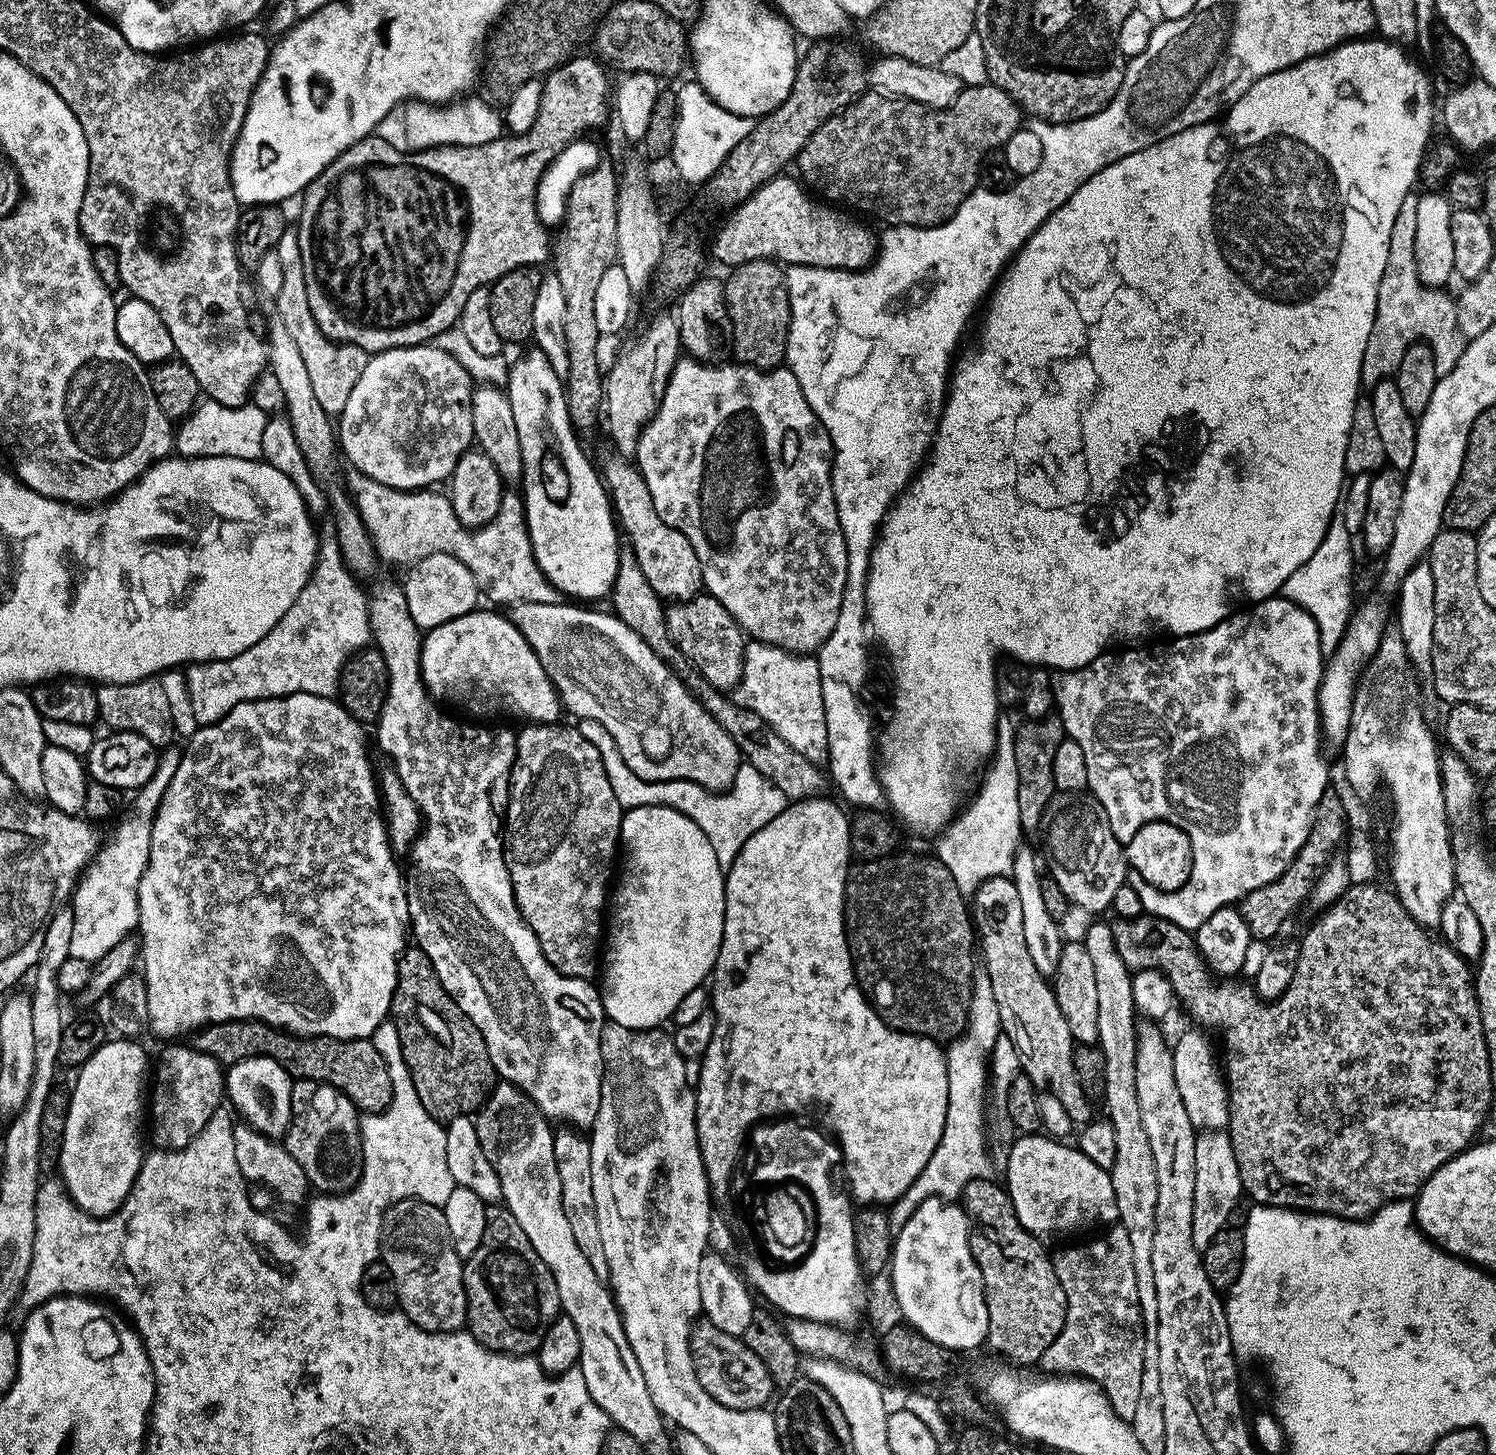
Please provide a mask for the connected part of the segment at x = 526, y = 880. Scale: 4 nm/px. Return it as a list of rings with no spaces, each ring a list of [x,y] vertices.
[[[557,722],[554,724],[534,724],[525,727],[525,732],[522,731],[516,737],[516,761],[512,767],[512,794],[508,797],[508,818],[506,821],[506,831],[503,833],[504,838],[504,857],[508,863],[508,869],[510,870],[510,878],[512,879],[512,885],[514,886],[514,894],[516,895],[516,901],[520,907],[520,913],[525,922],[530,926],[530,930],[534,930],[534,934],[538,938],[538,942],[542,946],[542,954],[546,954],[546,958],[550,962],[550,966],[554,966],[559,970],[563,976],[569,976],[572,980],[587,980],[593,979],[592,975],[597,975],[598,964],[596,968],[596,955],[601,955],[602,952],[602,937],[605,935],[605,920],[606,920],[606,909],[610,904],[610,885],[614,880],[614,869],[618,864],[618,853],[621,851],[622,845],[620,843],[620,835],[622,834],[622,822],[624,821],[624,813],[626,809],[618,802],[618,797],[614,794],[614,789],[610,787],[610,778],[606,775],[606,766],[602,766],[602,754],[598,754],[598,750],[595,746],[590,746],[590,742],[586,742],[586,738],[582,738],[579,727],[572,726],[572,728],[563,728],[563,723]]]

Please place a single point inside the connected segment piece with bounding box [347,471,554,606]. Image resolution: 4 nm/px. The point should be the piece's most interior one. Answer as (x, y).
(407, 527)

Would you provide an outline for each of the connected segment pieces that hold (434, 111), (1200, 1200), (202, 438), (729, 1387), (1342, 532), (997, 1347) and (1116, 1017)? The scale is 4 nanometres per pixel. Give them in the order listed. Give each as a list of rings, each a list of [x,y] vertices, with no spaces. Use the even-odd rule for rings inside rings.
[[[487,99],[467,100],[453,103],[451,106],[423,102],[409,103],[407,147],[413,153],[425,152],[427,148],[481,148],[501,139],[506,132],[505,117],[501,113],[499,116],[495,112],[497,109]]]
[[[1208,1130],[1196,1138],[1196,1177],[1194,1178],[1194,1246],[1201,1254],[1217,1238],[1218,1234],[1229,1227],[1228,1219],[1236,1212],[1240,1196],[1245,1195],[1242,1178],[1238,1170],[1238,1158],[1234,1158],[1231,1135],[1224,1130]]]
[[[205,399],[197,407],[195,413],[185,421],[184,427],[186,428],[181,432],[179,429],[175,433],[175,451],[189,460],[201,460],[202,458],[261,459],[264,455],[262,438],[266,435],[266,426],[270,416],[260,408],[252,407],[227,408],[218,402]]]
[[[707,1322],[697,1323],[692,1330],[692,1356],[706,1393],[722,1406],[734,1411],[754,1411],[767,1409],[773,1403],[772,1392],[775,1393],[777,1387],[766,1370],[766,1362],[762,1362],[741,1337],[726,1334],[726,1330],[718,1330],[718,1326]]]
[[[1342,518],[1333,520],[1318,554],[1310,558],[1296,574],[1284,583],[1283,599],[1294,602],[1314,622],[1318,622],[1320,641],[1325,657],[1332,657],[1343,642],[1349,624],[1352,623],[1354,607],[1352,608],[1352,544],[1354,538],[1350,530],[1346,530],[1346,522]]]
[[[993,1179],[975,1180],[968,1185],[960,1198],[962,1204],[965,1204],[963,1207],[968,1223],[971,1254],[976,1265],[982,1270],[987,1310],[990,1315],[987,1349],[1020,1368],[1039,1365],[1046,1350],[1061,1336],[1068,1317],[1068,1309],[1064,1306],[1064,1301],[1067,1300],[1066,1290],[1057,1276],[1055,1261],[1044,1248],[1045,1243],[1022,1226],[1007,1189],[1001,1185],[999,1187]]]
[[[1111,923],[1094,925],[1089,930],[1088,937],[1083,937],[1082,943],[1090,950],[1090,959],[1094,961],[1094,975],[1098,982],[1098,1046],[1104,1051],[1106,1058],[1106,1090],[1103,1103],[1108,1104],[1106,1119],[1114,1126],[1114,1138],[1118,1138],[1118,1158],[1110,1171],[1114,1194],[1118,1198],[1119,1223],[1130,1236],[1133,1246],[1151,1246],[1154,1242],[1154,1226],[1158,1212],[1158,1170],[1154,1170],[1154,1153],[1150,1151],[1150,1138],[1146,1138],[1146,1126],[1142,1126],[1142,1110],[1138,1106],[1138,1009],[1132,990],[1134,976],[1126,962],[1122,962],[1122,954],[1118,954]]]

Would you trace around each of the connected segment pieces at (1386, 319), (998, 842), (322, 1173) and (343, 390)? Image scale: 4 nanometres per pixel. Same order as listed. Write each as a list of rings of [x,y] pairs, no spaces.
[[[1413,194],[1402,202],[1402,210],[1398,210],[1398,218],[1394,221],[1394,234],[1390,234],[1390,258],[1386,258],[1386,274],[1382,274],[1382,286],[1378,290],[1378,310],[1374,322],[1374,334],[1370,334],[1370,346],[1366,346],[1364,359],[1363,383],[1369,389],[1374,389],[1384,380],[1395,377],[1402,366],[1402,358],[1416,344],[1426,343],[1436,351],[1438,374],[1442,377],[1450,374],[1464,353],[1466,340],[1461,336],[1458,324],[1457,301],[1447,291],[1438,288],[1428,288],[1418,274],[1418,258],[1414,245],[1418,242],[1418,202],[1420,196]]]
[[[1001,721],[998,726],[997,746],[994,751],[993,766],[989,770],[980,794],[965,812],[962,818],[957,817],[941,835],[940,852],[938,859],[941,860],[954,874],[954,882],[966,894],[975,894],[987,880],[994,878],[1011,877],[1016,870],[1016,858],[1022,851],[1020,840],[1025,839],[1024,827],[1021,822],[1018,803],[1018,760],[1017,760],[1017,729],[1007,722]]]
[[[296,1080],[293,1083],[292,1123],[286,1128],[286,1147],[294,1162],[299,1162],[302,1170],[306,1170],[308,1183],[317,1193],[343,1194],[355,1188],[358,1172],[348,1168],[348,1160],[356,1165],[362,1160],[361,1119],[360,1109],[334,1086],[313,1080]]]
[[[289,230],[275,251],[278,258],[282,258],[283,267],[278,318],[283,321],[286,330],[290,330],[294,342],[298,342],[298,351],[306,362],[306,370],[310,373],[314,394],[318,402],[322,402],[322,410],[326,410],[328,416],[338,418],[346,410],[346,402],[350,402],[350,394],[354,394],[362,374],[366,374],[370,354],[353,344],[337,344],[322,332],[318,322],[314,322],[314,310],[310,310],[310,294],[306,294],[306,270],[302,262],[299,231]]]

